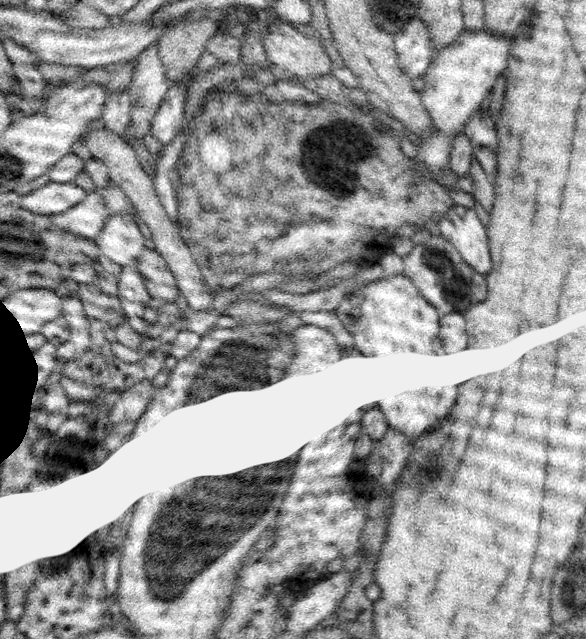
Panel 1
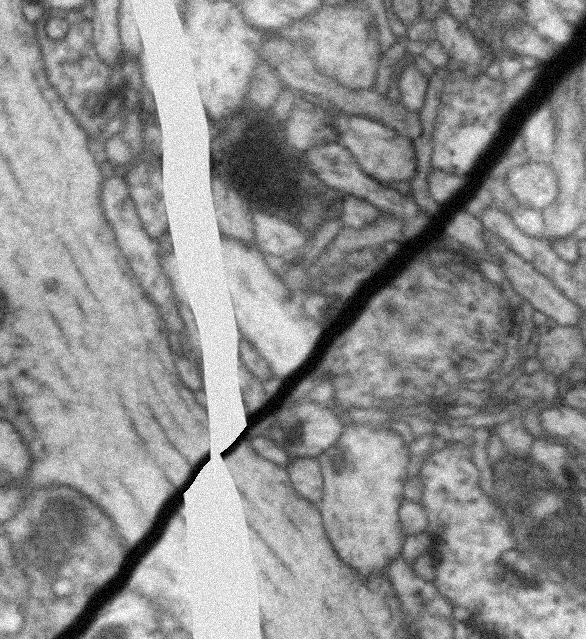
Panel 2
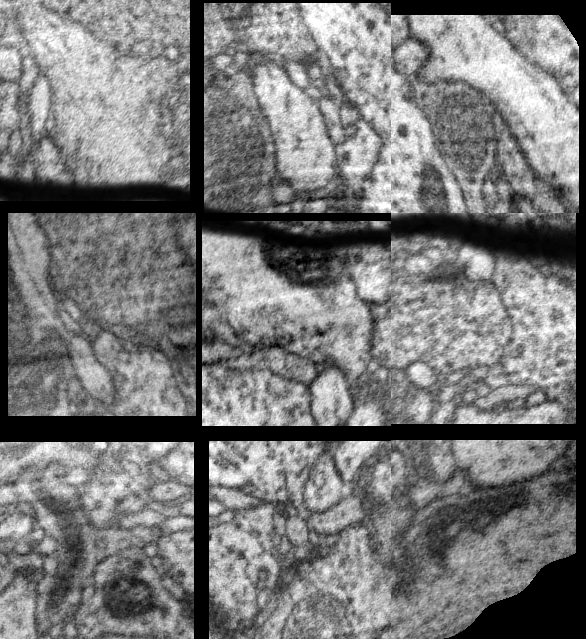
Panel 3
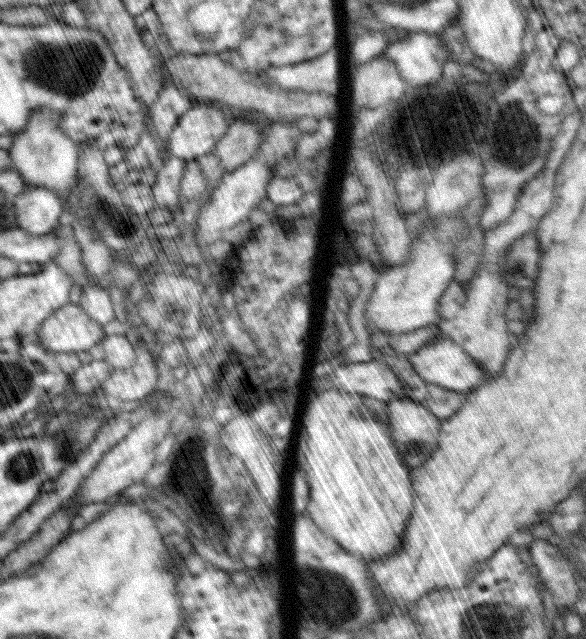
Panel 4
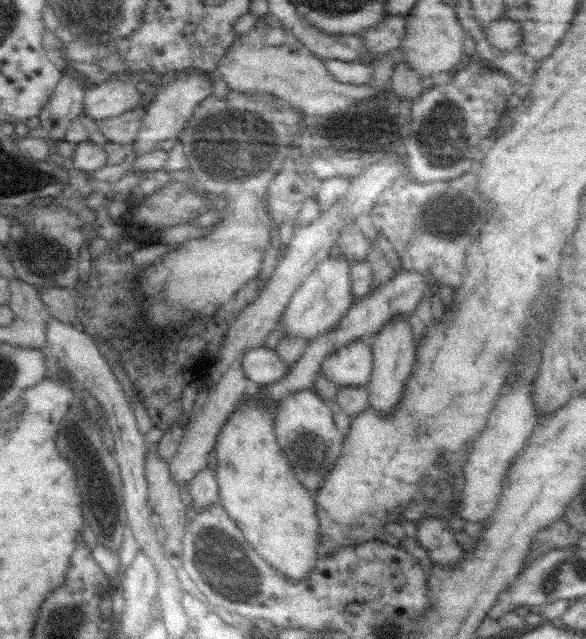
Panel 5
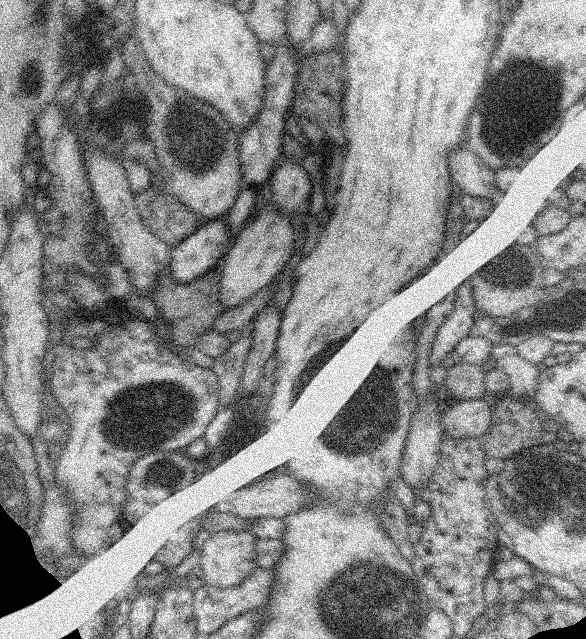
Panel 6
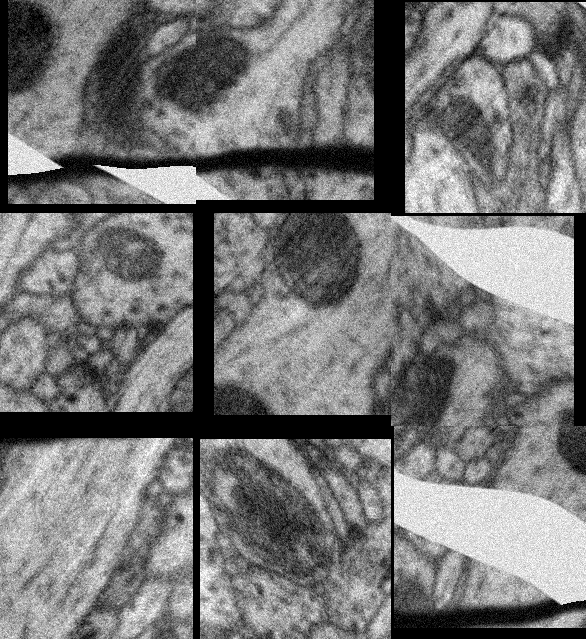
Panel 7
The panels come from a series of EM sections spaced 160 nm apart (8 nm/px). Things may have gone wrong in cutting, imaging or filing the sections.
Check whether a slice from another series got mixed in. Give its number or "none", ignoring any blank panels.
3

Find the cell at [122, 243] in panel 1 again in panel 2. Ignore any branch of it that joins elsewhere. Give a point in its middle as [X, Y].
[540, 292]

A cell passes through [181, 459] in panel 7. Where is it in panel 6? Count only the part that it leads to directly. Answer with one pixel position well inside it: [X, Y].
[290, 189]

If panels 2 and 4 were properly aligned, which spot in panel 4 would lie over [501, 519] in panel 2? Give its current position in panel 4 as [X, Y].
[265, 493]

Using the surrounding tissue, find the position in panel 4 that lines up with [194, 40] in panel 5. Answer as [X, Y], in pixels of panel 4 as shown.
[298, 44]

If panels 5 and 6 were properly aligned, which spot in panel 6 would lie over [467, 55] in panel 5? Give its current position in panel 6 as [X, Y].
[200, 577]

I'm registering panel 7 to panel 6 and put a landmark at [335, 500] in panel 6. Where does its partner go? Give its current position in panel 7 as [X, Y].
[298, 376]

